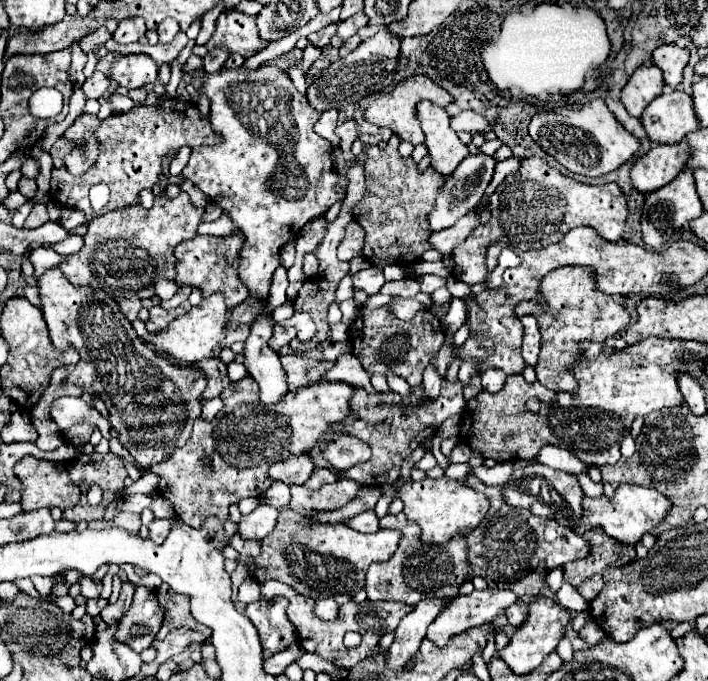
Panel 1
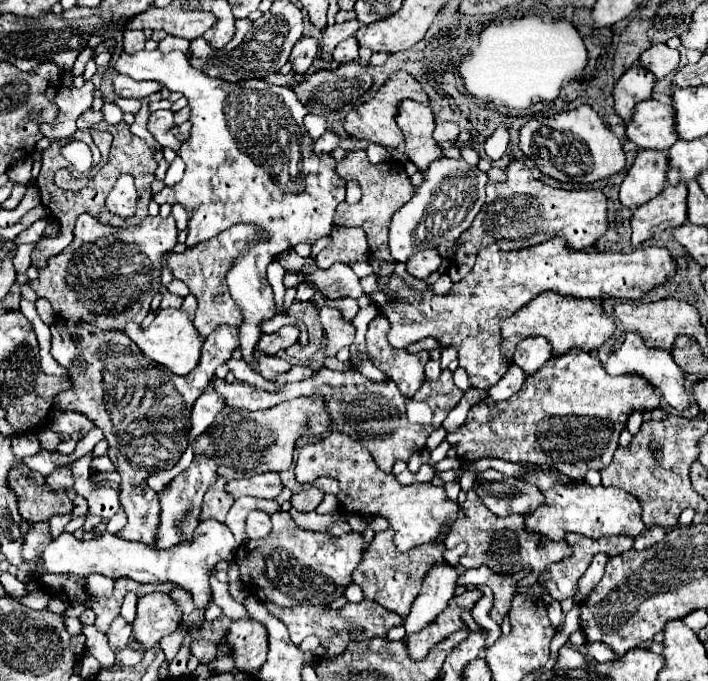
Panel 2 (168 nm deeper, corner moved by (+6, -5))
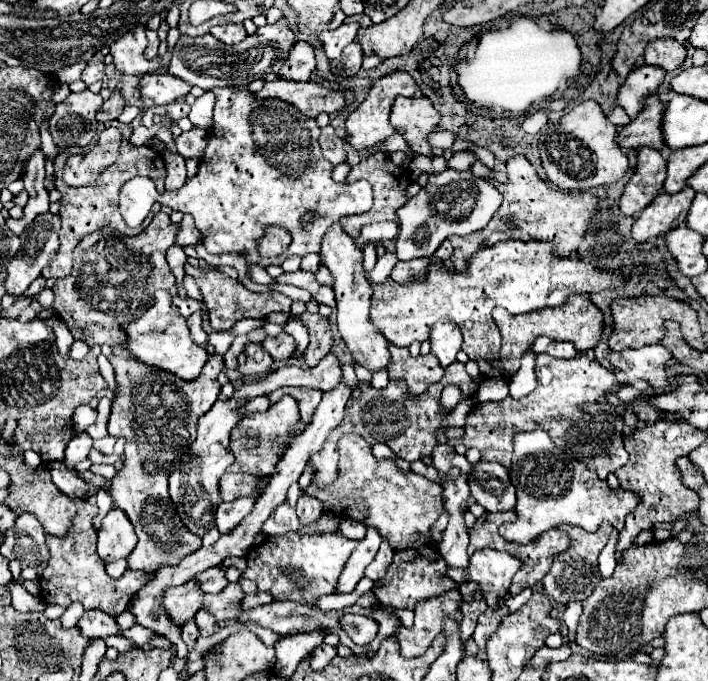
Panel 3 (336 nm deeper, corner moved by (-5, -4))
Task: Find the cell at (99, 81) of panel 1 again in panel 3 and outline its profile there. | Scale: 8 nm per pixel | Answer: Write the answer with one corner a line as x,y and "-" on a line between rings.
90,89
82,93
70,93
62,103
56,105
52,119
48,121
54,143
60,149
70,145
86,147
96,135
94,113
100,109
100,105
100,93
92,93

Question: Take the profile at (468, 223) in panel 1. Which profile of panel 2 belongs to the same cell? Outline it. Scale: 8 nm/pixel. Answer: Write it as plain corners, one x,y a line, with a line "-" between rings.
421,250
417,254
413,254
413,258
409,258
405,262
405,270
409,276
419,278
419,280
427,280
427,276
431,272
435,272
441,264
441,258
437,254
437,250

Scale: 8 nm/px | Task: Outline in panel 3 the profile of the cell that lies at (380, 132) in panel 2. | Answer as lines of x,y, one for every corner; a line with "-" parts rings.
396,71
396,73
390,73
390,75
382,77
382,79
378,79
374,83
372,91
368,93
368,97
346,119
348,143
354,149
370,149
370,147
382,145
382,141
386,141
390,135
396,135
396,129
392,129
392,125
388,123
388,113
392,111
392,101
396,97
400,97
400,95
414,97
418,91
420,91
420,87
412,79
412,75
406,73
406,71

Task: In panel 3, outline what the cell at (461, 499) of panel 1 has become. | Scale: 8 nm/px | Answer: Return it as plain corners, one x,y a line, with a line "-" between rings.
344,435
340,441
352,441
352,449
340,451
338,479
326,489
310,485
304,493
318,497
326,511
376,527
394,549
418,549
430,543
430,529
444,511
442,485
416,473
402,473
392,459
376,459
372,445
358,435

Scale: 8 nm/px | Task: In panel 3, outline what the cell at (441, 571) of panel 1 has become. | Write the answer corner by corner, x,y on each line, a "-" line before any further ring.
406,551
394,553
394,563
390,563
386,575
380,581
376,581
372,587
372,593
376,595
376,599
382,605
390,605
396,609
414,609
416,601
438,597
440,593
446,593
448,589
456,587
456,583
450,577
446,577
446,565
438,563
438,559
434,559
434,563
418,563
416,565
416,563
408,563
408,557
404,553

